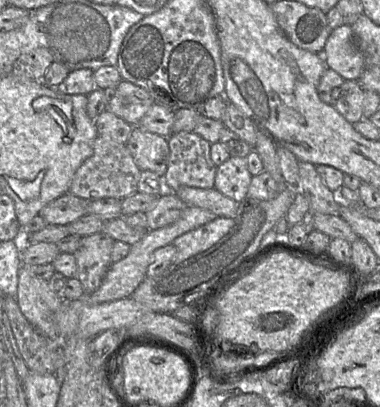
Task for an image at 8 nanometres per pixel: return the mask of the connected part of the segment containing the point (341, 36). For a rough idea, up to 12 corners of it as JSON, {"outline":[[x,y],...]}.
{"outline":[[351,26],[331,31],[322,57],[343,79],[358,81],[364,57]]}

